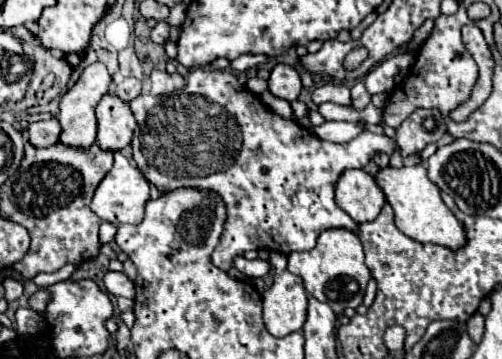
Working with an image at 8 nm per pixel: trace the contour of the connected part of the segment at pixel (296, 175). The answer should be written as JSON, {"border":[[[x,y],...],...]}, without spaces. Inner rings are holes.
{"border":[[[197,68],[187,76],[185,88],[169,94],[169,96],[149,96],[141,94],[129,102],[131,112],[137,120],[137,128],[133,134],[133,154],[141,174],[159,190],[171,192],[177,188],[199,188],[213,192],[223,198],[227,220],[217,248],[211,254],[213,266],[221,270],[229,270],[235,256],[243,256],[249,250],[273,250],[281,254],[311,250],[317,244],[319,232],[329,228],[345,228],[359,234],[359,224],[351,220],[333,200],[335,184],[345,170],[365,168],[375,154],[393,154],[397,142],[385,134],[365,132],[357,138],[335,144],[317,138],[307,128],[299,126],[295,120],[285,120],[279,114],[267,110],[261,98],[249,92],[245,86],[237,82],[237,78],[219,68]],[[235,128],[241,132],[241,142],[235,142]]]}

